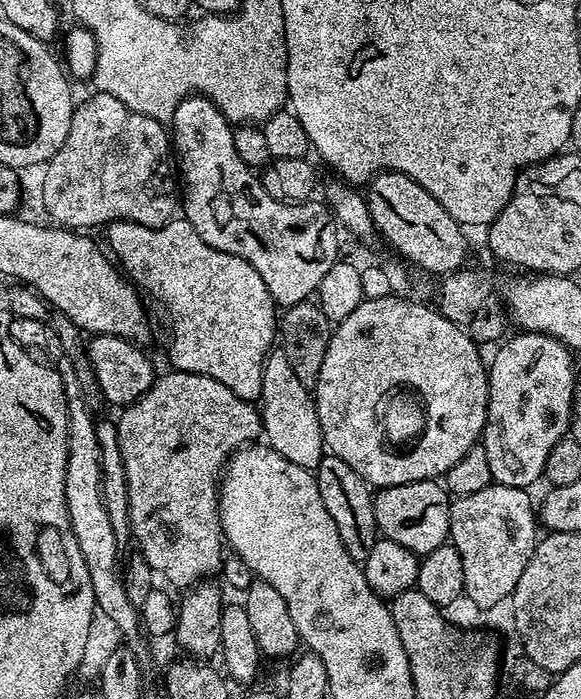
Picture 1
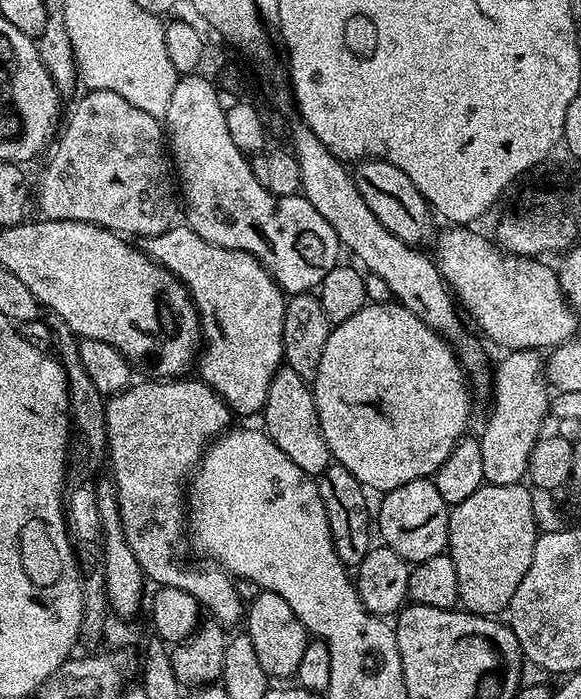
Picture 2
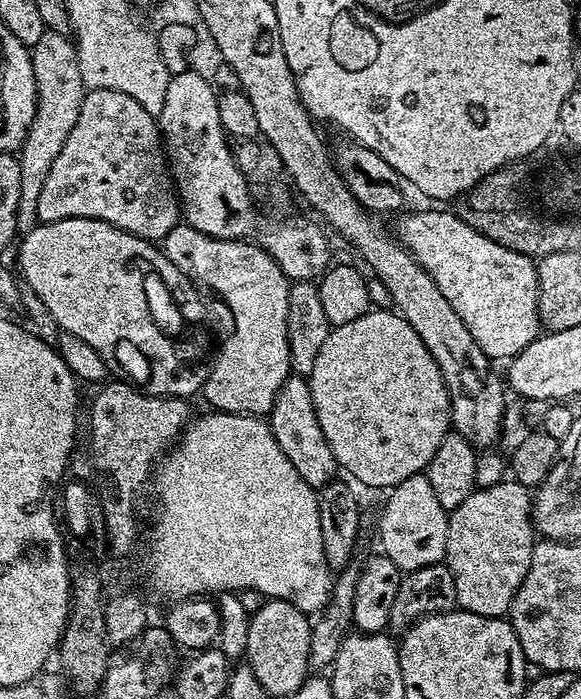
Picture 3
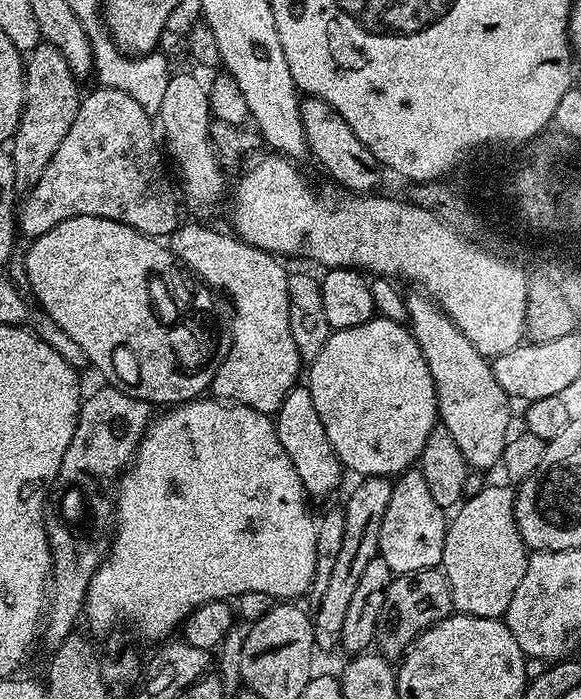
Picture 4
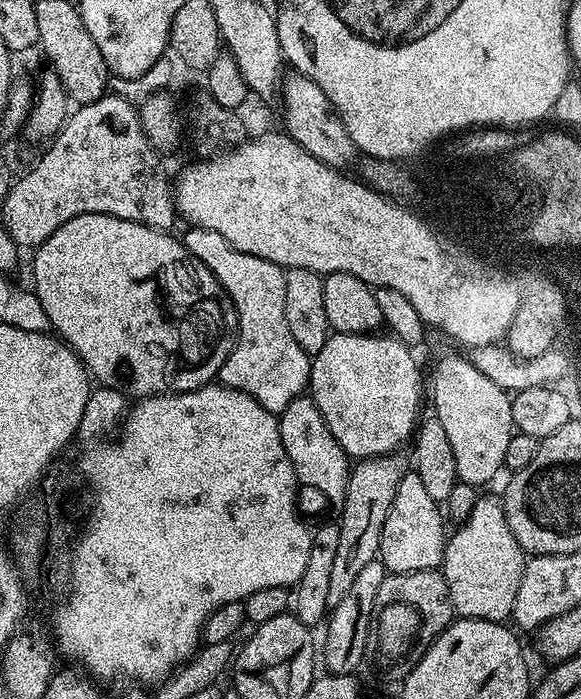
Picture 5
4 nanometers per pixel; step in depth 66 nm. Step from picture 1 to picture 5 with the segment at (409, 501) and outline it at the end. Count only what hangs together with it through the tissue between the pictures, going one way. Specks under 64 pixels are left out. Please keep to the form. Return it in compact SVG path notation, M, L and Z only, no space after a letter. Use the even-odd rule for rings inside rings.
M411 470L405 472L402 482L398 482L398 494L394 494L394 506L390 506L390 514L386 514L386 526L382 526L378 558L384 563L385 569L392 574L398 572L431 572L439 569L444 563L444 546L446 543L444 518L446 519L446 516L441 505L434 498L430 498L430 494L426 494L426 486L422 483L422 478L418 478L418 474Z

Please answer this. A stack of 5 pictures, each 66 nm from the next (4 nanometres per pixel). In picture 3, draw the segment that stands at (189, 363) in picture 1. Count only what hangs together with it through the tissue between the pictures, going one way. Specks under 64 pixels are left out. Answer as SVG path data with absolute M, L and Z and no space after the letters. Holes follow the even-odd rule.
M185 222L176 224L174 230L170 230L170 234L164 236L162 251L165 256L170 258L170 262L174 262L174 266L178 266L178 270L182 270L182 274L188 276L189 280L196 285L201 293L207 294L207 292L213 292L224 303L224 308L228 311L228 325L224 328L225 340L221 344L219 341L218 351L212 360L212 369L208 372L208 377L202 389L202 396L210 400L213 403L211 405L220 412L237 412L243 416L267 417L274 406L274 398L278 398L278 390L282 390L282 382L286 382L286 378L292 372L290 342L288 341L288 331L286 330L286 310L288 309L288 289L290 287L289 278L284 275L283 270L279 268L279 264L270 253L260 248L259 245L246 240L223 240L220 237L207 236L207 234L200 233Z

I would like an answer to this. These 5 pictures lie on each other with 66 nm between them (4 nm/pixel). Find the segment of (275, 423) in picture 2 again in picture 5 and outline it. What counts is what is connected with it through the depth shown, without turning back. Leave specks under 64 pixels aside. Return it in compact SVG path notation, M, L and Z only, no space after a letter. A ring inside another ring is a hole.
M305 394L294 398L286 410L278 414L282 446L286 446L286 458L290 458L290 466L294 466L294 474L301 485L313 488L320 496L325 496L335 506L343 505L350 457L344 453L342 446L330 434L330 426L322 418L318 406L312 401L311 395Z

